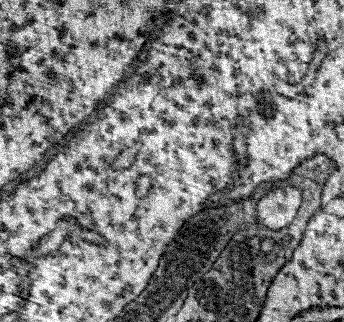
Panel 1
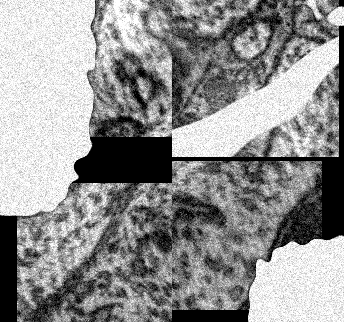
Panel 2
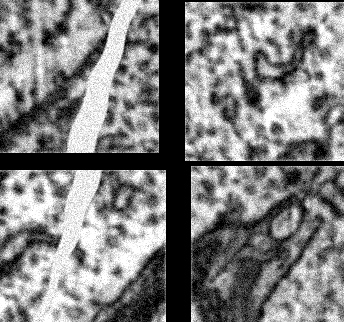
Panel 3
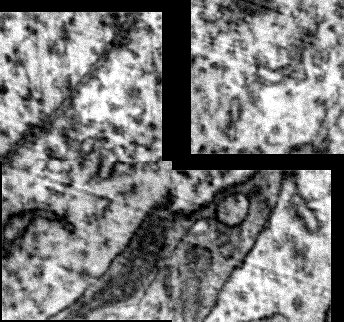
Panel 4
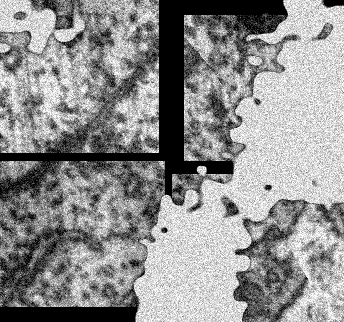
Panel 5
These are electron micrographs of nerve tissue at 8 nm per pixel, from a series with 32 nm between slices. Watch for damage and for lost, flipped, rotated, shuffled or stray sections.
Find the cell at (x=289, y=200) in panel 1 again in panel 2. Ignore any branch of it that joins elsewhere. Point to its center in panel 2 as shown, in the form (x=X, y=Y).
(x=249, y=45)

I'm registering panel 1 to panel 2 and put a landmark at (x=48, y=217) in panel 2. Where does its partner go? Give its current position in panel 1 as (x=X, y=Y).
(x=75, y=12)

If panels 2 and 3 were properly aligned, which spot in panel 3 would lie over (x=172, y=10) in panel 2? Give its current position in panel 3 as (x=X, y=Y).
(x=230, y=201)

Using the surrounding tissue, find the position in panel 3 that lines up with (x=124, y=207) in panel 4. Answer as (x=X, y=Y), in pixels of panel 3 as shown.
(x=142, y=237)

